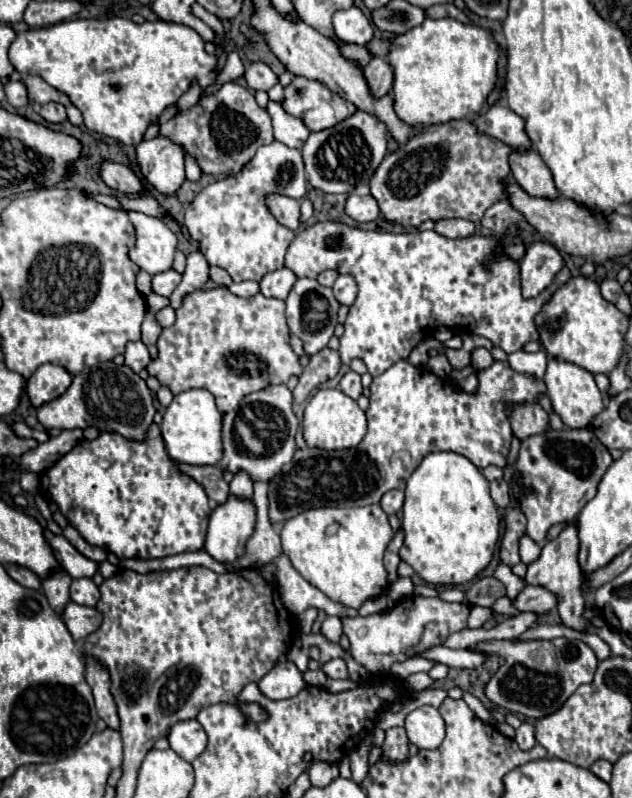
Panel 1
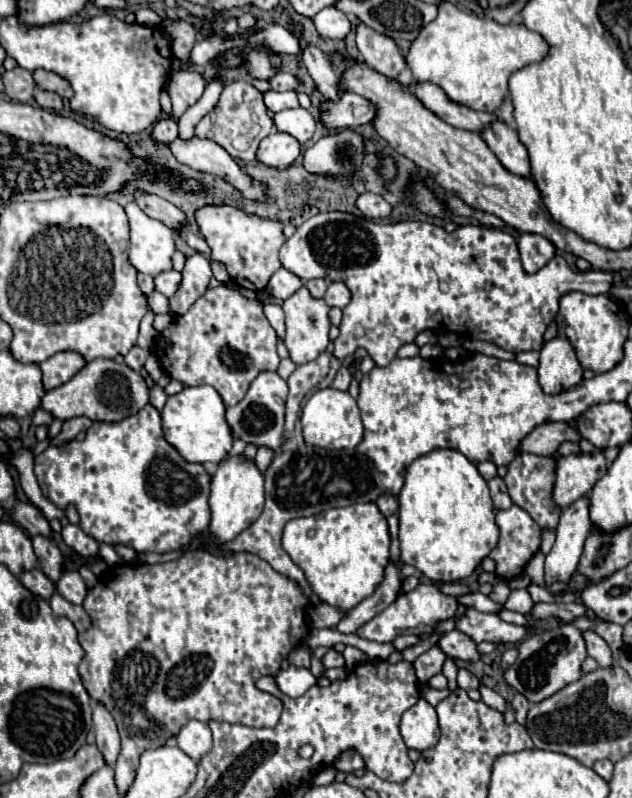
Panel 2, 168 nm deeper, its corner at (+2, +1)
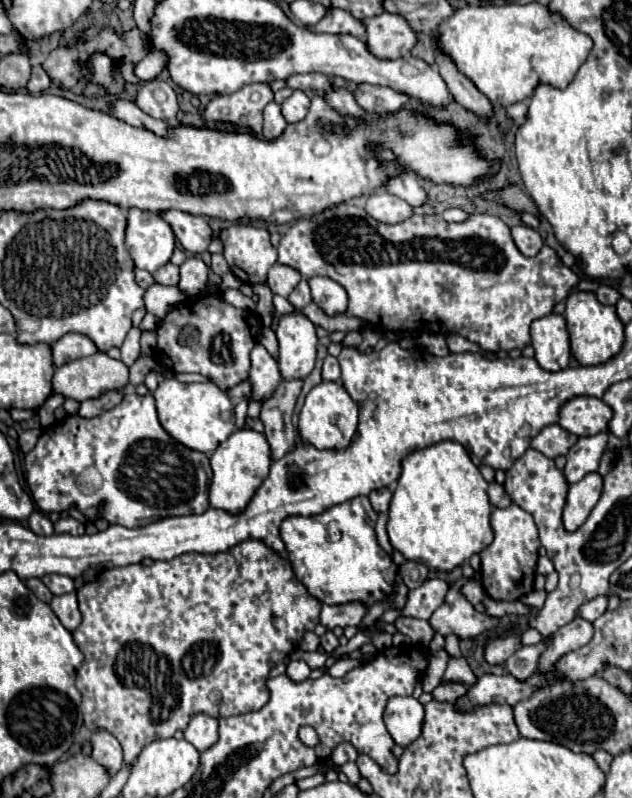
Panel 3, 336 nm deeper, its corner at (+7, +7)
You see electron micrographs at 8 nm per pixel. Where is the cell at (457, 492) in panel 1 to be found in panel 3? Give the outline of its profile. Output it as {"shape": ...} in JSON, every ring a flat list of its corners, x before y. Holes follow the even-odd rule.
{"shape":[[443,440,441,444,411,452,401,462,401,468,389,506,387,534,391,546,407,560,449,572,491,544,489,484,461,444]]}

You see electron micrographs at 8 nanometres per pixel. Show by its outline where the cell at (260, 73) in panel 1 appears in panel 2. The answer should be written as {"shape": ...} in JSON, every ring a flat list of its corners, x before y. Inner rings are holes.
{"shape":[[278,72,278,74,274,74,274,78,268,78,268,84,270,84,272,90,276,90,276,92,284,92,284,90,296,90,298,80,296,80,292,74]]}

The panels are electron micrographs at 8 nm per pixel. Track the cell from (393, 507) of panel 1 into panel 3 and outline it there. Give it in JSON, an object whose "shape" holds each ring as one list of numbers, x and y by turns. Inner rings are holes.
{"shape":[[389,488,375,490,375,492,369,494,369,500,371,500,375,512,387,512,389,510,389,502,391,502,391,490]]}

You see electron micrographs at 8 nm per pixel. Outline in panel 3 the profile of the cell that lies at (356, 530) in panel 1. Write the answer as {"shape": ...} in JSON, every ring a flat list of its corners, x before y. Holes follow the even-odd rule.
{"shape":[[367,496,351,498,317,516,289,516,283,520,281,538,285,542,285,550,289,554,293,572,303,582,307,592,315,596,321,604,335,606,335,604,347,604,347,602,363,602,365,606,373,606,375,602,381,602,383,598,393,594,397,564,377,544,375,520,377,520,377,512,371,508]]}

